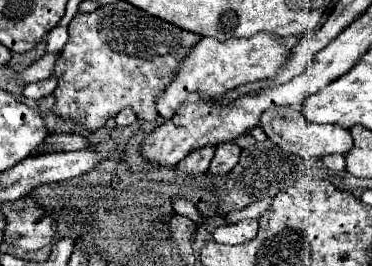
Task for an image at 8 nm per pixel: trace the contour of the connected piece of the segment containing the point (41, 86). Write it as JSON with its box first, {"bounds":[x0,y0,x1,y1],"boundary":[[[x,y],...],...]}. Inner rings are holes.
{"bounds":[23,76,57,100],"boundary":[[[55,76],[43,80],[43,82],[35,82],[35,84],[29,84],[23,88],[23,96],[25,98],[33,98],[33,100],[39,100],[39,98],[45,98],[49,94],[53,94],[53,90],[57,88],[57,80]]]}

